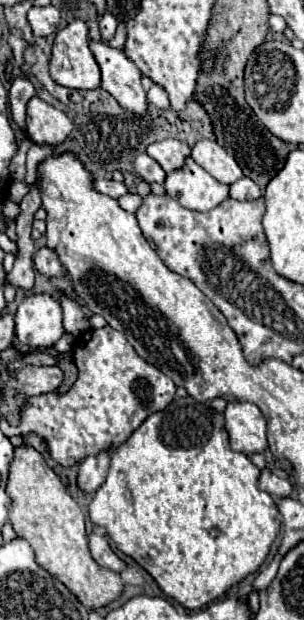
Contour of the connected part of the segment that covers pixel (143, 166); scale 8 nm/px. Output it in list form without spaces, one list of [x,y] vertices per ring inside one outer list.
[[[139,154],[137,158],[135,158],[135,172],[145,180],[145,182],[159,182],[159,184],[163,184],[165,182],[165,172],[161,170],[161,166],[157,166],[157,162],[153,162],[153,158],[149,158],[149,154]]]

